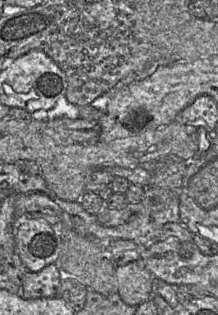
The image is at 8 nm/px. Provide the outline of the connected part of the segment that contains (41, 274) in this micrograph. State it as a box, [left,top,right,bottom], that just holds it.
[18,264,61,299]

